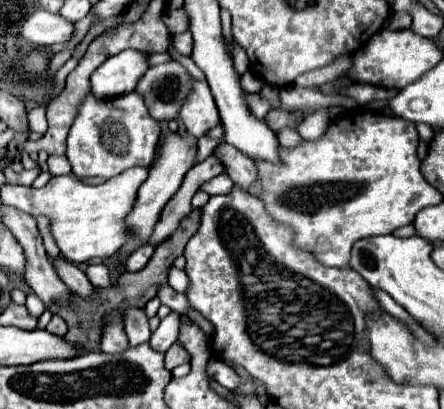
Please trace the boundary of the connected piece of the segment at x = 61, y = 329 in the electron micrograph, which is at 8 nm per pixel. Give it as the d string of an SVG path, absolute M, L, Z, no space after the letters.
M53 316L49 326L47 326L47 332L55 334L55 336L65 336L67 334L67 322L63 318L59 318L59 316Z

